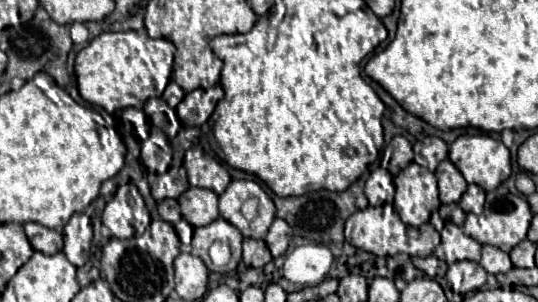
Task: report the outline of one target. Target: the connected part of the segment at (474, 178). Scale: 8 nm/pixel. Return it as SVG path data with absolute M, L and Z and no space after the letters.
M488 134L460 136L450 144L448 158L462 172L468 184L478 184L486 192L496 190L512 174L510 150Z

